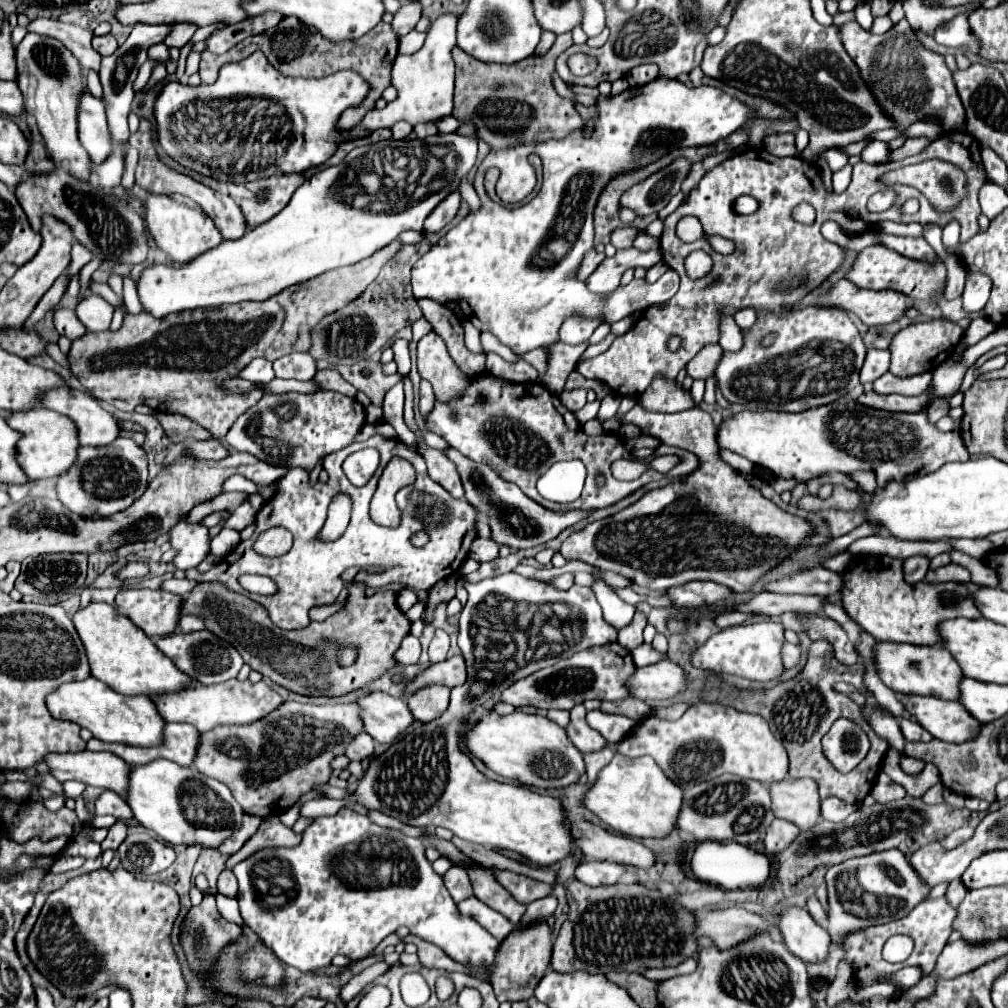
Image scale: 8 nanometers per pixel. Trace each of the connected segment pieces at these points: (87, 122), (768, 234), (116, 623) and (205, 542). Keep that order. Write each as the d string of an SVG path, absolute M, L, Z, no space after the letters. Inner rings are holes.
M89 93L79 99L79 141L95 165L101 165L113 153L105 105Z
M963 131L945 133L937 141L929 143L921 153L907 157L899 163L881 163L881 165L857 163L853 167L851 187L841 195L825 193L819 169L815 165L807 163L805 159L775 157L775 155L767 153L765 149L745 149L745 151L729 157L727 161L723 161L721 165L711 169L709 173L705 173L703 179L699 181L699 185L689 191L685 203L681 203L665 219L665 229L661 235L661 249L663 249L663 261L671 269L675 269L681 277L681 289L677 291L677 295L663 305L653 305L653 307L645 309L643 317L639 317L639 321L625 335L617 337L605 353L601 353L593 359L577 361L575 371L579 371L587 379L597 379L597 381L607 383L607 387L621 397L623 395L639 397L649 387L649 383L653 381L653 377L657 373L663 373L667 379L675 379L677 373L687 365L687 361L697 355L697 351L701 351L707 343L717 343L719 313L735 315L735 311L739 311L743 307L755 307L757 313L771 311L771 309L779 311L783 307L795 305L807 293L811 293L821 281L825 281L827 275L833 273L839 267L839 263L843 261L841 247L823 239L823 235L821 235L821 225L827 219L837 221L849 233L863 233L867 229L873 229L873 225L883 219L891 219L897 223L917 221L921 225L937 223L941 227L945 223L949 223L951 219L957 219L961 223L961 241L963 241L977 233L975 219L981 213L979 203L977 203L977 191L979 191L977 185L983 185L987 181L989 179L987 179L985 167L981 163L979 143L973 137L965 137L965 141L963 141ZM933 157L953 163L965 171L965 177L967 177L965 185L971 185L971 187L967 187L967 197L963 199L963 203L959 203L953 211L939 213L933 209L933 205L927 201L927 197L917 193L921 209L919 209L919 213L905 217L901 213L901 203L909 197L915 197L915 189L907 187L907 185L891 185L891 189L895 189L899 193L895 205L891 209L887 209L885 213L869 213L867 211L865 203L867 203L869 195L873 195L875 191L879 191L883 187L883 183L879 183L879 175L883 175L885 171L903 167L903 165L933 159ZM741 193L757 199L759 209L755 213L739 215L731 209L733 201ZM801 201L811 203L817 211L817 219L809 227L795 223L791 219L793 207ZM685 215L693 215L701 221L703 231L705 231L703 239L685 243L675 235L675 225ZM707 235L721 235L725 239L735 241L735 245L737 245L735 253L729 257L715 253L707 241ZM695 249L703 249L715 261L713 271L707 275L707 279L691 281L685 273L683 261ZM671 335L681 337L679 351L667 351L667 337L671 337Z
M91 603L73 615L73 625L83 641L91 675L121 695L155 695L155 693L175 693L191 681L181 673L155 643L135 625L131 619L121 615L115 607L107 603Z
M183 519L171 529L169 537L171 537L171 545L175 549L179 549L179 555L175 557L173 563L183 571L189 567L197 567L211 551L209 531L205 527L201 527L199 523L189 525Z

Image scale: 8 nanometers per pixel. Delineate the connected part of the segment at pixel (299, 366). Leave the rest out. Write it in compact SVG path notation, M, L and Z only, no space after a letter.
M291 353L273 363L273 371L281 379L309 381L317 373L317 361L309 353Z

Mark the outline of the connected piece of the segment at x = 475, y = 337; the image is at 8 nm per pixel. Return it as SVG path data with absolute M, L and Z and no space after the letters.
M467 321L467 323L465 323L465 345L467 345L467 349L469 349L471 353L485 353L483 347L481 347L479 335L481 335L481 331L475 329L475 327Z

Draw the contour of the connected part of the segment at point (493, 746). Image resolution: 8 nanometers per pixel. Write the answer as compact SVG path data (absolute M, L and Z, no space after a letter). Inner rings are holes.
M493 709L485 713L463 733L463 749L479 759L497 775L529 787L553 789L575 783L585 773L583 753L565 735L565 729L543 715L527 715L513 711L511 715L497 715Z

